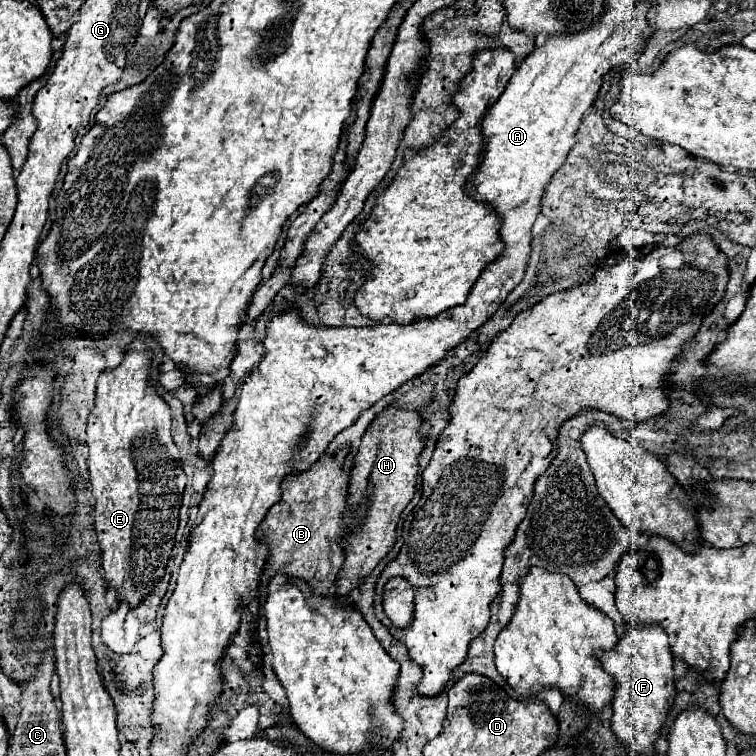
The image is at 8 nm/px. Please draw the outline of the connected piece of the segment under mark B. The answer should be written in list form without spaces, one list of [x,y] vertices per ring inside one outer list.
[[[323,455],[317,463],[309,467],[305,473],[295,473],[283,479],[281,491],[283,497],[277,505],[273,505],[257,529],[257,539],[269,547],[267,559],[271,565],[267,567],[269,579],[277,573],[285,573],[293,579],[303,579],[313,595],[329,595],[333,581],[337,579],[337,569],[341,569],[341,553],[337,553],[337,533],[341,533],[341,517],[345,515],[345,501],[347,501],[347,481],[349,481],[349,463],[341,463],[333,455]]]

